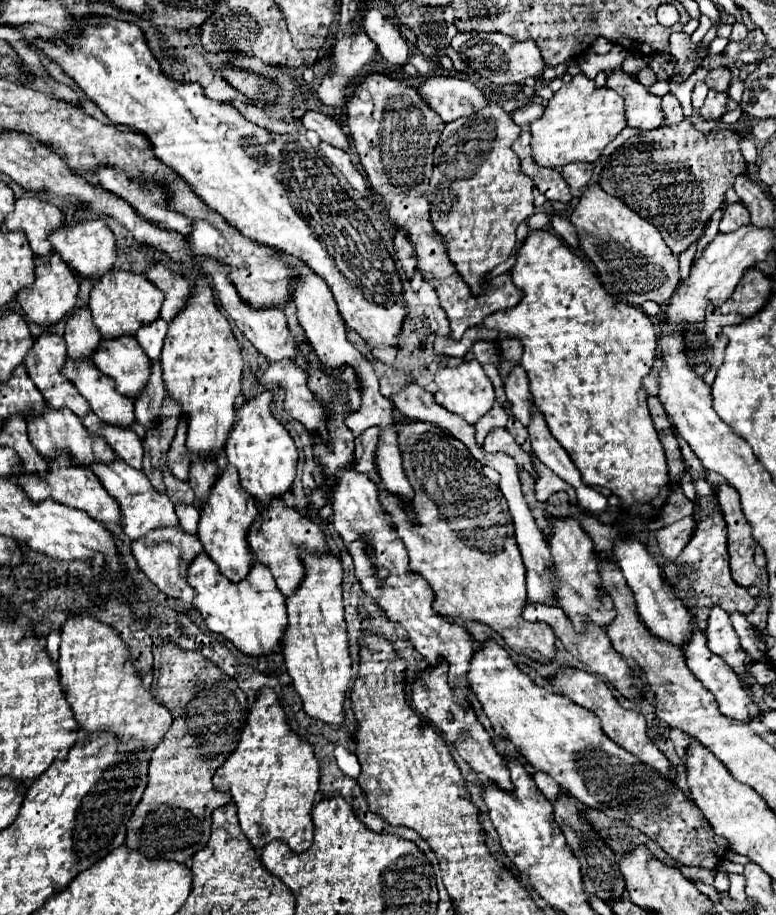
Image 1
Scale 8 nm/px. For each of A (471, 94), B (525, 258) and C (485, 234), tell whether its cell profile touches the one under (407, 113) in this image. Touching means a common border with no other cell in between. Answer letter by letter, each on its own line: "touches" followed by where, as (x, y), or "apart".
A: touches (429, 106)
B: touches (508, 307)
C: touches (437, 230)

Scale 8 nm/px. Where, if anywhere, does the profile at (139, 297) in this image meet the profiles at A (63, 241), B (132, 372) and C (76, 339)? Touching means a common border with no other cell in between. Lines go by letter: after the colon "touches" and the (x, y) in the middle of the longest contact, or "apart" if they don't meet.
A: touches (104, 273)
B: touches (118, 335)
C: touches (93, 321)

